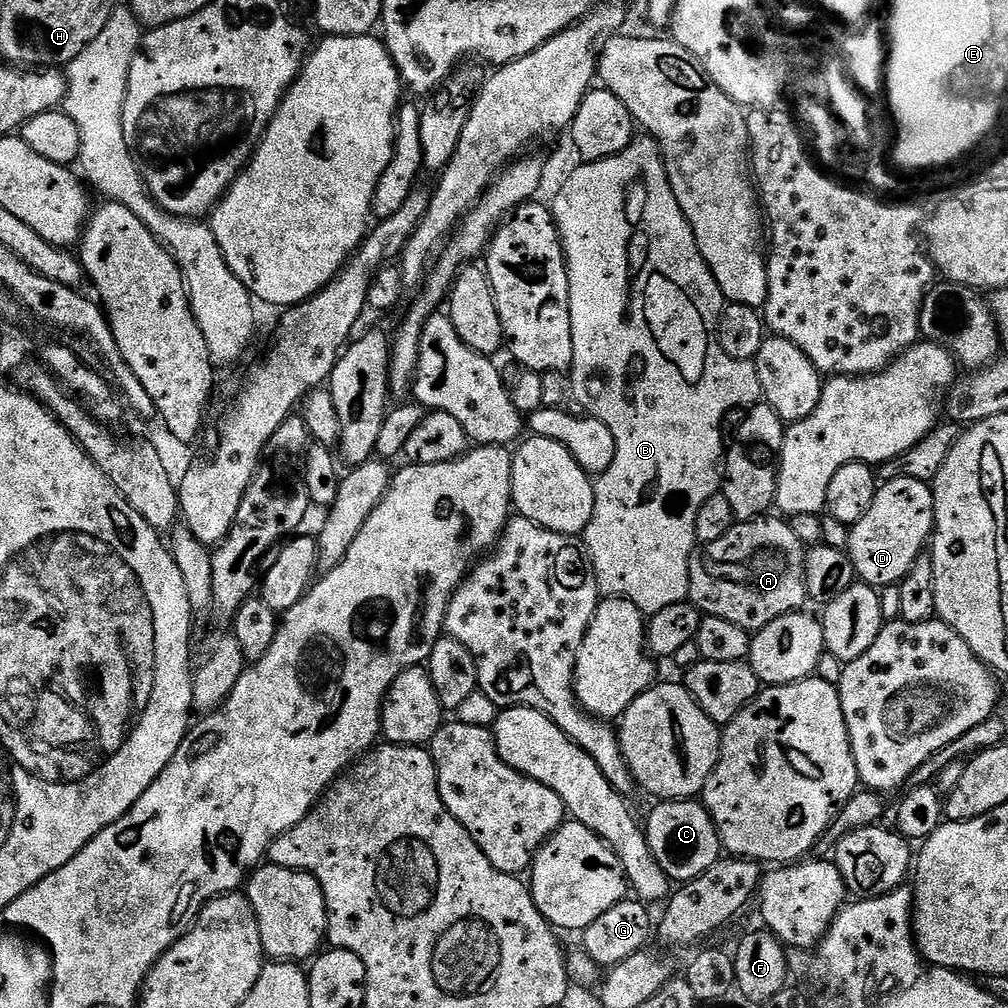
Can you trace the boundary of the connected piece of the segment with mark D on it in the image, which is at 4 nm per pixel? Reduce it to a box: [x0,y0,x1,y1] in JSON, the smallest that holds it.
[846,476,935,590]

